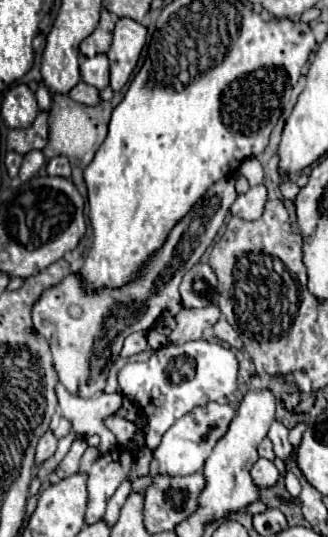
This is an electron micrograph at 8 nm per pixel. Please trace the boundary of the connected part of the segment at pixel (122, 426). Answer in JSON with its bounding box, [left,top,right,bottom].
[105,412,137,444]

